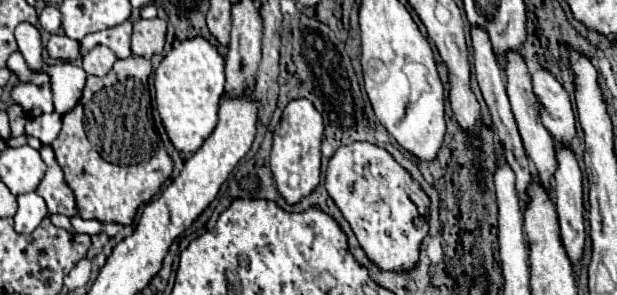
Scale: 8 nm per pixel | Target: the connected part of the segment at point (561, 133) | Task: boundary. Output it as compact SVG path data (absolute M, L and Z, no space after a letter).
M546 68L532 72L532 86L540 102L542 124L552 134L552 138L556 138L556 142L570 146L572 138L576 136L576 120L566 90Z

